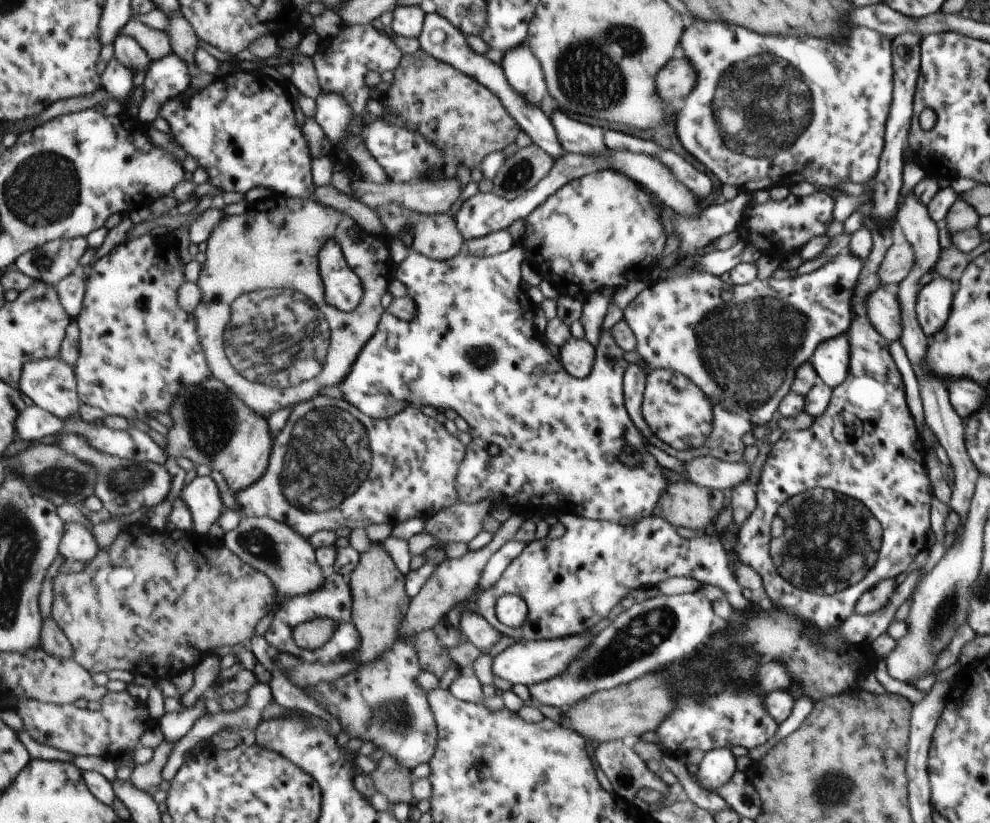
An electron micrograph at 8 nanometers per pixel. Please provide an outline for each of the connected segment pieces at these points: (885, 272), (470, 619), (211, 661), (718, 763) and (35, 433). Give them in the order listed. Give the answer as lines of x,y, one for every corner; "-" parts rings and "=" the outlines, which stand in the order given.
896,238
895,242
885,251
877,276
881,286
888,284
891,287
901,283
908,276
915,264
915,252
912,245
902,238
=
463,611
459,614
458,630
475,648
487,652
501,637
480,614
=
209,655
207,660
193,668
194,684
184,695
181,696
180,703
183,707
191,708
195,706
195,701
199,697
208,696
211,688
219,678
221,672
220,658
=
718,748
705,752
697,765
695,782
706,792
718,789
731,778
735,770
735,757
728,748
=
37,405
28,406
17,417
18,438
32,441
55,435
63,430
63,419

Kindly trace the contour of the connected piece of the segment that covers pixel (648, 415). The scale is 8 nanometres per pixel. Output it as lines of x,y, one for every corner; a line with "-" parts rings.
651,369
645,380
641,410
649,430
671,449
698,449
712,429
710,400
683,374
669,369

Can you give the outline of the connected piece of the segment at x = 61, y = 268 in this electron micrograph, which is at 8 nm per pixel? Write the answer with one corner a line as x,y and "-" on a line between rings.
86,237
49,241
21,254
17,266
23,274
29,274
36,281
55,286
69,275
79,272
79,262
88,248

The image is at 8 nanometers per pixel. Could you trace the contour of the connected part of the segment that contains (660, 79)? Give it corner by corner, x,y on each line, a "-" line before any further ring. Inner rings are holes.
679,54
669,60
665,70
660,68
655,76
656,91
666,103
671,98
685,98
694,85
695,77
694,68

